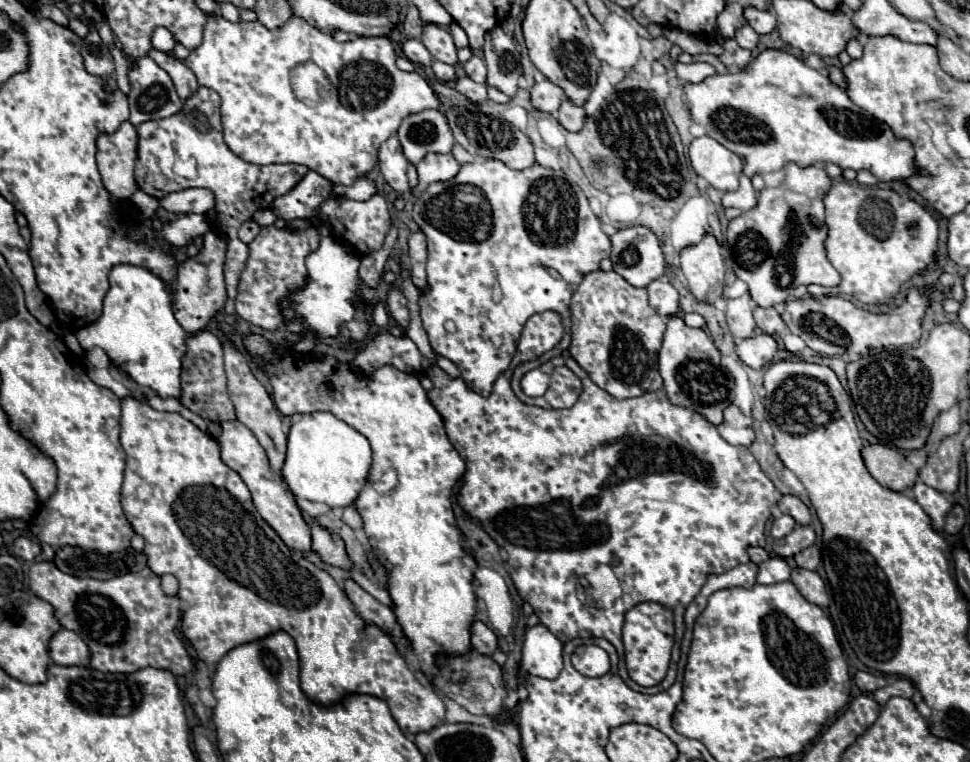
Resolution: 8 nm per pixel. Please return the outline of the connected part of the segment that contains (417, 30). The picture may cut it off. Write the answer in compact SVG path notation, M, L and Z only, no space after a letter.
M408 6L406 18L404 18L404 30L406 30L406 34L418 38L422 34L422 28L424 28L424 22L418 16L418 8L416 6Z

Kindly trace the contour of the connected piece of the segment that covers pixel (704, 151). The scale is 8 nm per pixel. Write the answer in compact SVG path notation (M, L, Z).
M710 136L694 138L688 150L690 164L698 176L702 176L712 188L720 192L734 192L742 174L742 160L718 144Z

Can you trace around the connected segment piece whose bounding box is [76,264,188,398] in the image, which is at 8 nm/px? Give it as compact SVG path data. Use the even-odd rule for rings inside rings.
M132 264L114 266L108 280L110 290L104 298L104 312L94 324L76 332L78 342L84 350L104 348L112 362L122 358L122 368L136 384L154 388L162 398L178 398L180 360L186 352L184 342L188 336L174 318L168 284L148 268Z

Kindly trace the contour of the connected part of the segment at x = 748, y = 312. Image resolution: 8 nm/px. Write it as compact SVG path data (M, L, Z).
M742 296L736 300L728 300L726 308L726 322L730 326L732 336L736 338L750 338L754 334L754 318L752 318L754 302L750 296Z

